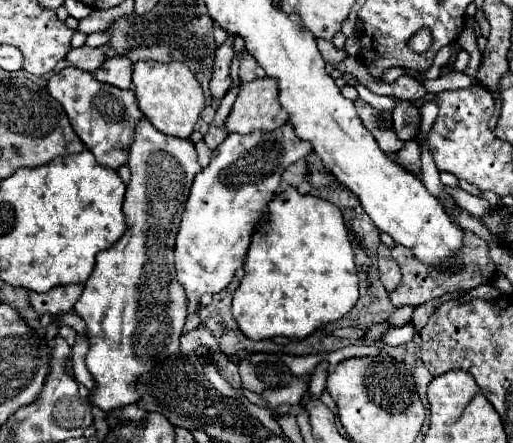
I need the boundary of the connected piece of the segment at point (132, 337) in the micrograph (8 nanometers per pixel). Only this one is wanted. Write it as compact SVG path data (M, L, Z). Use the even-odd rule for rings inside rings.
M141 118L135 128L127 164L131 168L131 182L127 186L123 212L127 216L129 228L123 238L119 238L109 250L97 254L93 274L75 302L75 312L85 320L91 342L85 358L85 364L97 382L97 390L91 394L91 402L105 412L135 404L139 400L139 394L135 392L135 378L153 368L159 360L175 354L179 348L179 336L187 318L187 310L185 292L175 280L173 244L191 182L201 170L197 164L195 146L191 142L177 142L177 138L161 134L153 128L153 124L149 124L147 118Z

